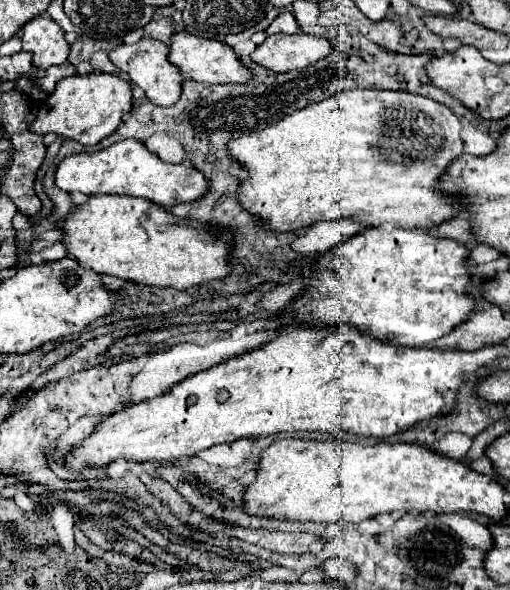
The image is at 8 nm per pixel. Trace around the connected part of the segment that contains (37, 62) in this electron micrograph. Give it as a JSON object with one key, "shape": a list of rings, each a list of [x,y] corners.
{"shape":[[[38,16],[22,28],[22,50],[34,54],[32,62],[38,70],[48,70],[68,60],[70,46],[64,40],[64,30],[52,18]]]}

